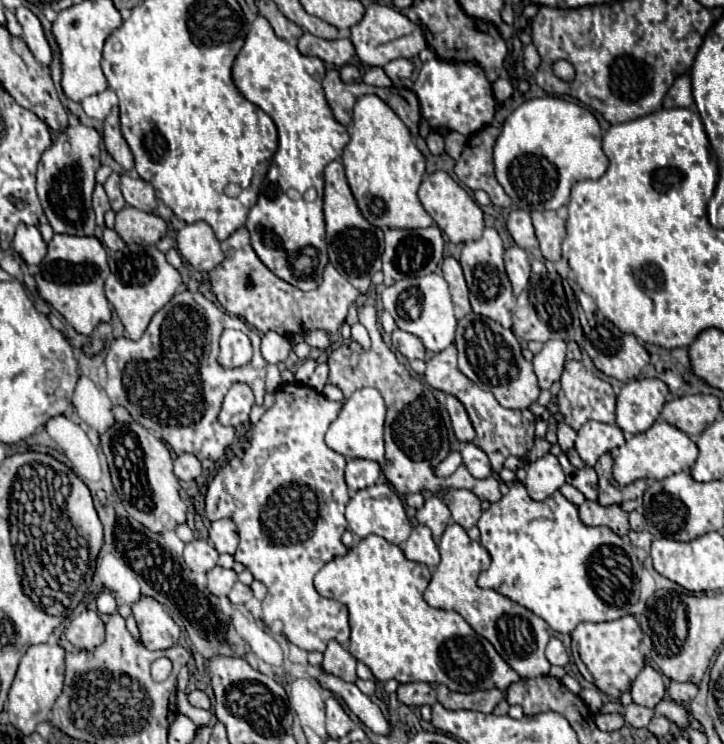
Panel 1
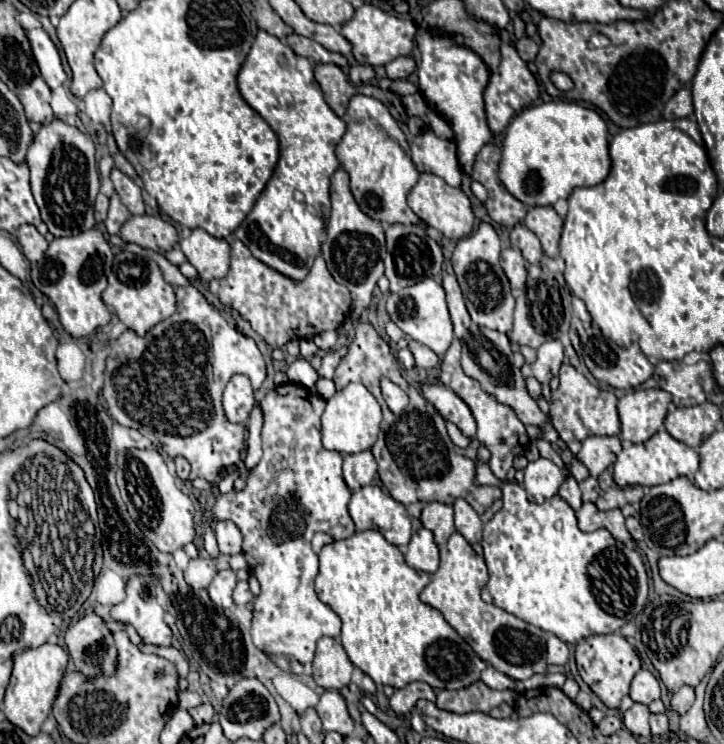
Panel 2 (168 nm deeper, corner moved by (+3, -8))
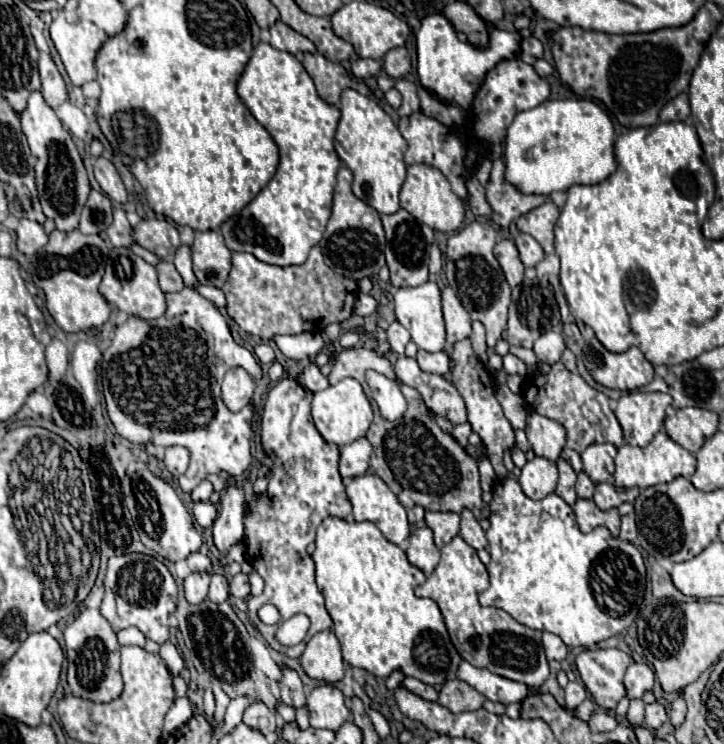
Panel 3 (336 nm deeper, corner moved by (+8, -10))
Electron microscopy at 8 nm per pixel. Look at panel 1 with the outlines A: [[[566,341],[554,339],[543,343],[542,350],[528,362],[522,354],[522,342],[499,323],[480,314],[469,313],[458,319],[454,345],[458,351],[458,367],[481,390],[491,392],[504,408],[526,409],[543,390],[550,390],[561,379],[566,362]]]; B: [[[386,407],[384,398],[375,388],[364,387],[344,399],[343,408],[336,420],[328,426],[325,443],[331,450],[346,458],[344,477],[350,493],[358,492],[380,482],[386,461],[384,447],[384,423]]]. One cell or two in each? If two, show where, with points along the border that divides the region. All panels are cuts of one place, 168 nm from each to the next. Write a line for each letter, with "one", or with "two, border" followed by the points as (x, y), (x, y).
A: two, border (532, 362), (532, 370), (538, 387), (541, 390)
B: two, border (346, 459), (372, 459), (382, 466)

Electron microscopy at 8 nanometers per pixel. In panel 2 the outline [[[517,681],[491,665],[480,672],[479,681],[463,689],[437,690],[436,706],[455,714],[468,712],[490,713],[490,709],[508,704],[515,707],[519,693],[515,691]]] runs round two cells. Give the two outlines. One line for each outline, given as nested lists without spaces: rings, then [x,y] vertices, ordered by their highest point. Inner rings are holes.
[[[491,665],[484,668],[482,672],[480,672],[479,681],[484,682],[488,688],[492,688],[492,690],[513,690],[517,685],[517,681],[514,678],[510,678],[510,676],[506,676],[503,672],[496,670]]]
[[[476,681],[463,689],[437,690],[436,706],[455,714],[468,712],[490,713],[490,709],[508,704],[515,707],[519,693],[513,690],[492,690],[482,681]]]

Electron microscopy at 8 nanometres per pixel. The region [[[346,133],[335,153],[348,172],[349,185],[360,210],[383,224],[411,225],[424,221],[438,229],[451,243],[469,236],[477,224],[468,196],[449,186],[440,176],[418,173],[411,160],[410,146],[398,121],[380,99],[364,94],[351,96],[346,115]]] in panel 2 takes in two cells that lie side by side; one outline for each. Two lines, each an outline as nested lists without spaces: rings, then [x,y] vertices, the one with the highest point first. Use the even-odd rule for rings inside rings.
[[[354,94],[350,98],[344,119],[346,133],[336,145],[335,153],[341,168],[348,172],[350,190],[356,203],[360,206],[360,210],[373,220],[383,224],[411,225],[420,223],[421,220],[407,204],[408,192],[416,185],[419,173],[411,160],[410,146],[406,136],[389,108],[380,99],[364,94]]]
[[[419,173],[416,185],[407,196],[407,204],[419,220],[424,221],[427,226],[438,229],[443,234],[444,240],[451,243],[459,241],[461,238],[469,236],[477,224],[477,218],[474,222],[474,208],[471,207],[471,201],[468,196],[459,188],[449,186],[440,176],[431,173]]]

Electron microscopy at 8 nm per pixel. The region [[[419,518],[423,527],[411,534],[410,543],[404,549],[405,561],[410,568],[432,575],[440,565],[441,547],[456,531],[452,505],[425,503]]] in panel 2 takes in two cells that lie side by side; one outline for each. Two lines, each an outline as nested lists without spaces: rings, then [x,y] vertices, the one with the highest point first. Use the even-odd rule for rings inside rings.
[[[438,502],[425,503],[419,517],[424,528],[434,533],[436,545],[444,547],[452,533],[456,531],[453,508]]]
[[[420,528],[411,534],[410,543],[404,549],[405,561],[416,571],[434,574],[441,560],[441,547],[436,545],[434,533],[427,528]]]

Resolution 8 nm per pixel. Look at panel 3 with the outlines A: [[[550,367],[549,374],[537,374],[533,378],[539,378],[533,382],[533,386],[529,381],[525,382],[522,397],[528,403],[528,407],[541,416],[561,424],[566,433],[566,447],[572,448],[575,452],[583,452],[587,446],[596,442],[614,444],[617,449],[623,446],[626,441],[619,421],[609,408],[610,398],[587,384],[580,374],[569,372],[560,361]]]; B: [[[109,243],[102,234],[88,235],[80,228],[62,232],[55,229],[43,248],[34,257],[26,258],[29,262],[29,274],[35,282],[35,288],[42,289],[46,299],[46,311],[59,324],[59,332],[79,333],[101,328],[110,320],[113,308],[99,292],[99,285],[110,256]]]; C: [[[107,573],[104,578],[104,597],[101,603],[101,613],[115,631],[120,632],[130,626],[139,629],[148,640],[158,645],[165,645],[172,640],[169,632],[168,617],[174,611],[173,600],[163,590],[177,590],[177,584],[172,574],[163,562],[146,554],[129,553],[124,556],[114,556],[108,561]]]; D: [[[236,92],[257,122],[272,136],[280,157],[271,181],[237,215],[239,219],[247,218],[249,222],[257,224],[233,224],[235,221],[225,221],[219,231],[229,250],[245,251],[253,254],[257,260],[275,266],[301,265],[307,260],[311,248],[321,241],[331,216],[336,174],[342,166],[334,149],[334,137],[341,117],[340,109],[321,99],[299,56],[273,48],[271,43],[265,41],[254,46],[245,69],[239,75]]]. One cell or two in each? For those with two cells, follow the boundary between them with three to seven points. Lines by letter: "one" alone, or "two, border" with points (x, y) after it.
A: one
B: one
C: one
D: one

